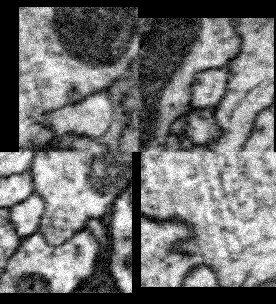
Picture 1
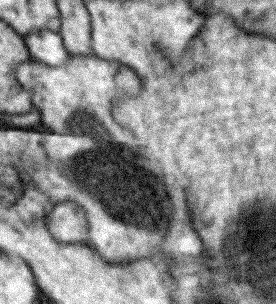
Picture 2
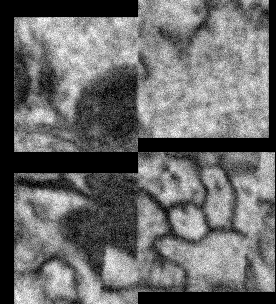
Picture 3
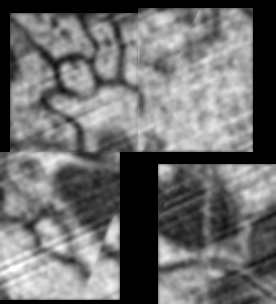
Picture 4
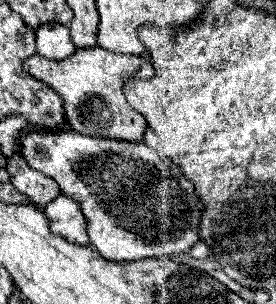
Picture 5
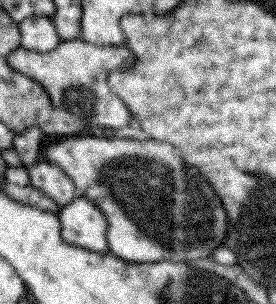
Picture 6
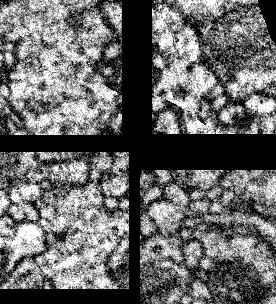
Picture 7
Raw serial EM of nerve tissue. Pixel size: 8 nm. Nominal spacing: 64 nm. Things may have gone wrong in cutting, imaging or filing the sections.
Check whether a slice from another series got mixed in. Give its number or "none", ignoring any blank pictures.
7

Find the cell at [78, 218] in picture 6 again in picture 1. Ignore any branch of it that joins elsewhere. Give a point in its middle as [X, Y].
[210, 88]

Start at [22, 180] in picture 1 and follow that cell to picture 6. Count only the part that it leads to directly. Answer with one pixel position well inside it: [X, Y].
[69, 11]

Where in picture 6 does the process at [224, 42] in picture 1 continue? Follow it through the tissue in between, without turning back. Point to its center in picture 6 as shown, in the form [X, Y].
[156, 210]

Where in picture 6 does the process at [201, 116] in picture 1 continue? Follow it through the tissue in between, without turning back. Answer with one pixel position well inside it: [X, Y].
[50, 180]

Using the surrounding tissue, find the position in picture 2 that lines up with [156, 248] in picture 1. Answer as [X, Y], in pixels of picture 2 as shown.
[165, 45]

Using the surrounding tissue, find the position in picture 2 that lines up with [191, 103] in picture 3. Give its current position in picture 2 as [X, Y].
[186, 112]

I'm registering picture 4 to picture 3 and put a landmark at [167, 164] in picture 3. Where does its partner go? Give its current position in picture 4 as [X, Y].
[57, 20]

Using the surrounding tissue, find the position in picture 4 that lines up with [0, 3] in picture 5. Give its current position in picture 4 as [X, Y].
[21, 34]

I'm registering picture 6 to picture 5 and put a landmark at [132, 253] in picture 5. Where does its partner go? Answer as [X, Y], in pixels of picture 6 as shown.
[146, 257]

